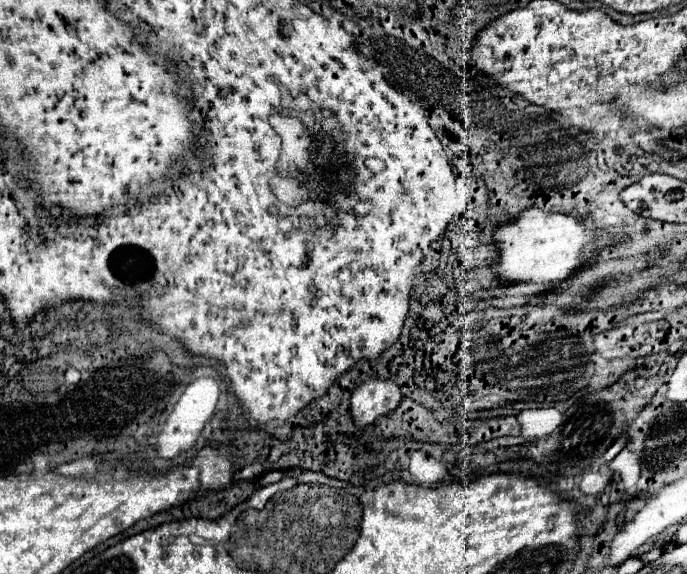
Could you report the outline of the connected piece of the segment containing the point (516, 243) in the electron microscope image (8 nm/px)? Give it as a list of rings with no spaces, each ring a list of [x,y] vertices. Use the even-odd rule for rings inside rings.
[[[528,208],[518,220],[510,222],[508,226],[502,226],[494,234],[494,242],[502,252],[502,258],[496,268],[498,280],[528,280],[536,284],[552,284],[556,280],[564,280],[570,272],[586,264],[598,248],[614,244],[616,238],[606,232],[596,232],[592,220],[578,222],[572,216],[564,216],[558,212],[542,212],[538,208]]]

